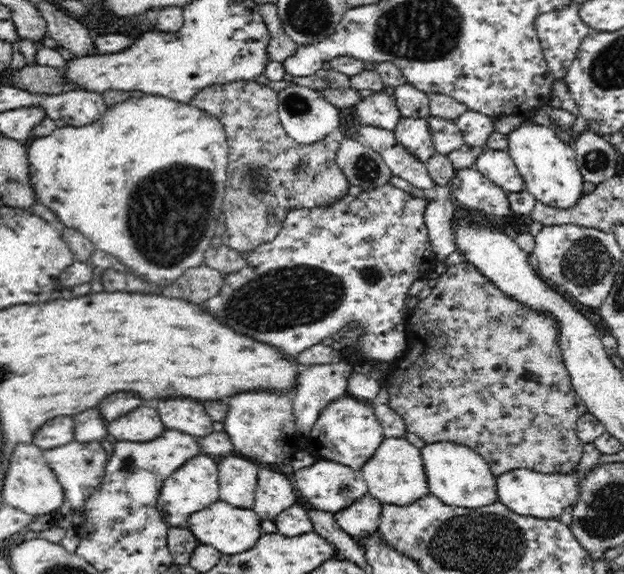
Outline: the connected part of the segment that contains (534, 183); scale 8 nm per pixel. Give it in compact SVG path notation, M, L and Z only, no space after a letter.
M526 119L508 135L508 152L524 178L524 187L543 205L568 210L583 196L584 178L579 170L576 150L562 132Z

